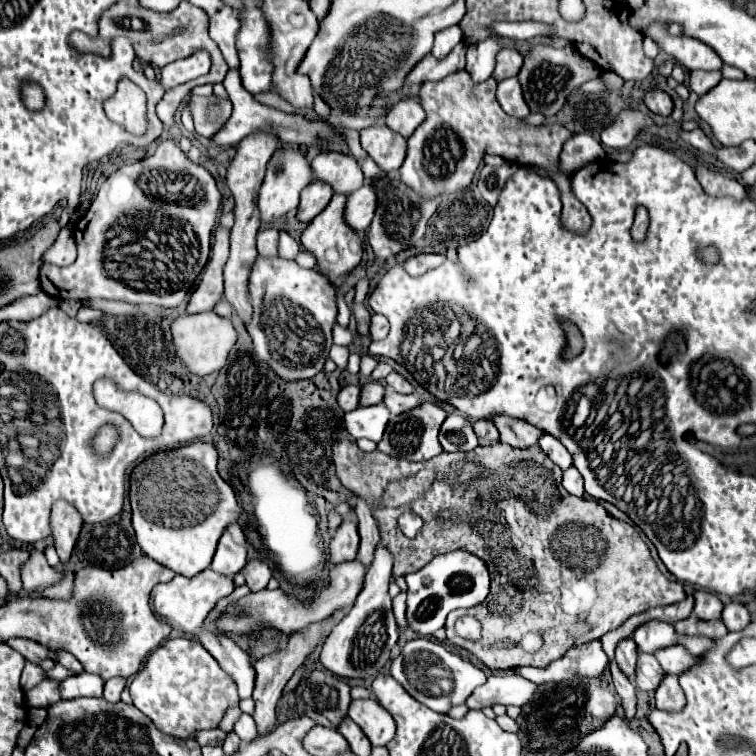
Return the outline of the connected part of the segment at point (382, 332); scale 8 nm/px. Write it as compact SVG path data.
M373 314L371 316L371 324L369 324L369 336L371 340L383 340L389 332L389 322L385 316L379 316L379 314Z

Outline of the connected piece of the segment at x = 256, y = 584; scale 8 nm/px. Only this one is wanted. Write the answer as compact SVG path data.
M249 560L247 566L243 568L243 572L245 572L247 586L249 586L253 592L265 588L267 582L271 580L271 568L269 568L265 562L261 562L261 560Z

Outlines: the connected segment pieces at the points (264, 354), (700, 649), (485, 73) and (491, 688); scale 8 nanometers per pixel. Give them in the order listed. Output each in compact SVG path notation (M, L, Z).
M257 256L249 274L247 292L253 304L247 332L253 338L257 360L267 362L285 380L313 378L321 372L333 346L331 328L337 316L333 284L317 274L317 270L301 268L295 260Z
M679 636L679 644L683 644L691 654L697 654L697 656L703 656L709 650L713 650L713 640L709 638L681 638Z
M487 38L481 44L471 44L467 48L467 72L473 82L485 82L495 68L495 54L499 52L497 38Z
M509 674L509 676L489 676L483 686L473 690L473 694L467 700L469 708L485 708L485 706L495 706L495 704L513 704L513 706L525 706L535 698L537 684Z

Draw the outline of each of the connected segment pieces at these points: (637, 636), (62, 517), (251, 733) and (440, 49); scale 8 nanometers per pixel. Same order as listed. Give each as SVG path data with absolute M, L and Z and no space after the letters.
M653 620L653 622L647 622L647 624L639 626L633 634L633 640L635 640L639 652L655 654L661 648L675 646L677 644L677 632L671 624Z
M57 500L51 508L51 532L55 540L57 554L61 562L67 562L71 548L77 542L77 532L81 532L81 514L65 500Z
M241 714L241 718L237 720L237 724L235 724L235 734L243 740L243 742L251 742L251 740L255 740L259 734L257 734L257 726L255 726L255 720L251 718L251 716L247 716L247 714Z
M451 26L435 34L435 44L433 44L433 56L435 58L445 58L457 44L461 42L461 28Z

